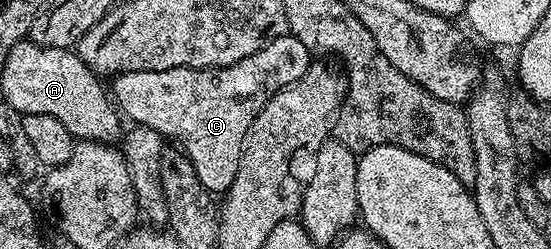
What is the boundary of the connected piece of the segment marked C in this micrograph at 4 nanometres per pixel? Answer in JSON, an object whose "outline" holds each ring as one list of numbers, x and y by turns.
{"outline":[[286,34,275,38,263,50,251,54,251,58,243,58,226,68,172,68,158,72,125,72,121,76,112,77,111,96,116,107,126,117,129,115,133,119,134,125,155,130,166,141,176,142,180,151,195,166,195,174,199,174,199,182,203,182,208,192,224,194,229,191,231,182,235,182,241,151,245,148,245,138,249,135,253,119,280,88,286,88,288,84,294,84,296,80,303,78,310,63,311,53,307,46,303,46,299,38]]}

